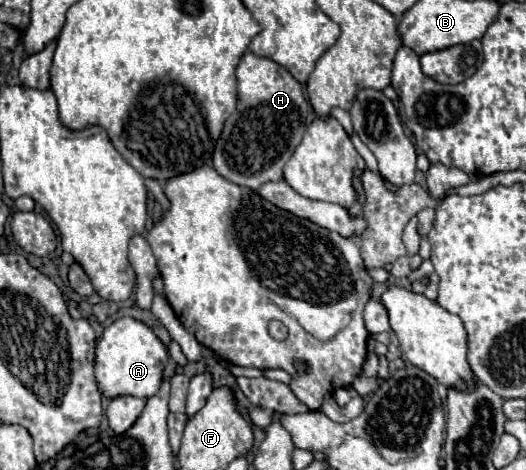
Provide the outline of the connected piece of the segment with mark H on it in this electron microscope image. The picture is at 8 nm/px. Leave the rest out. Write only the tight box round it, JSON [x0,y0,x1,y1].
[214,51,310,189]

